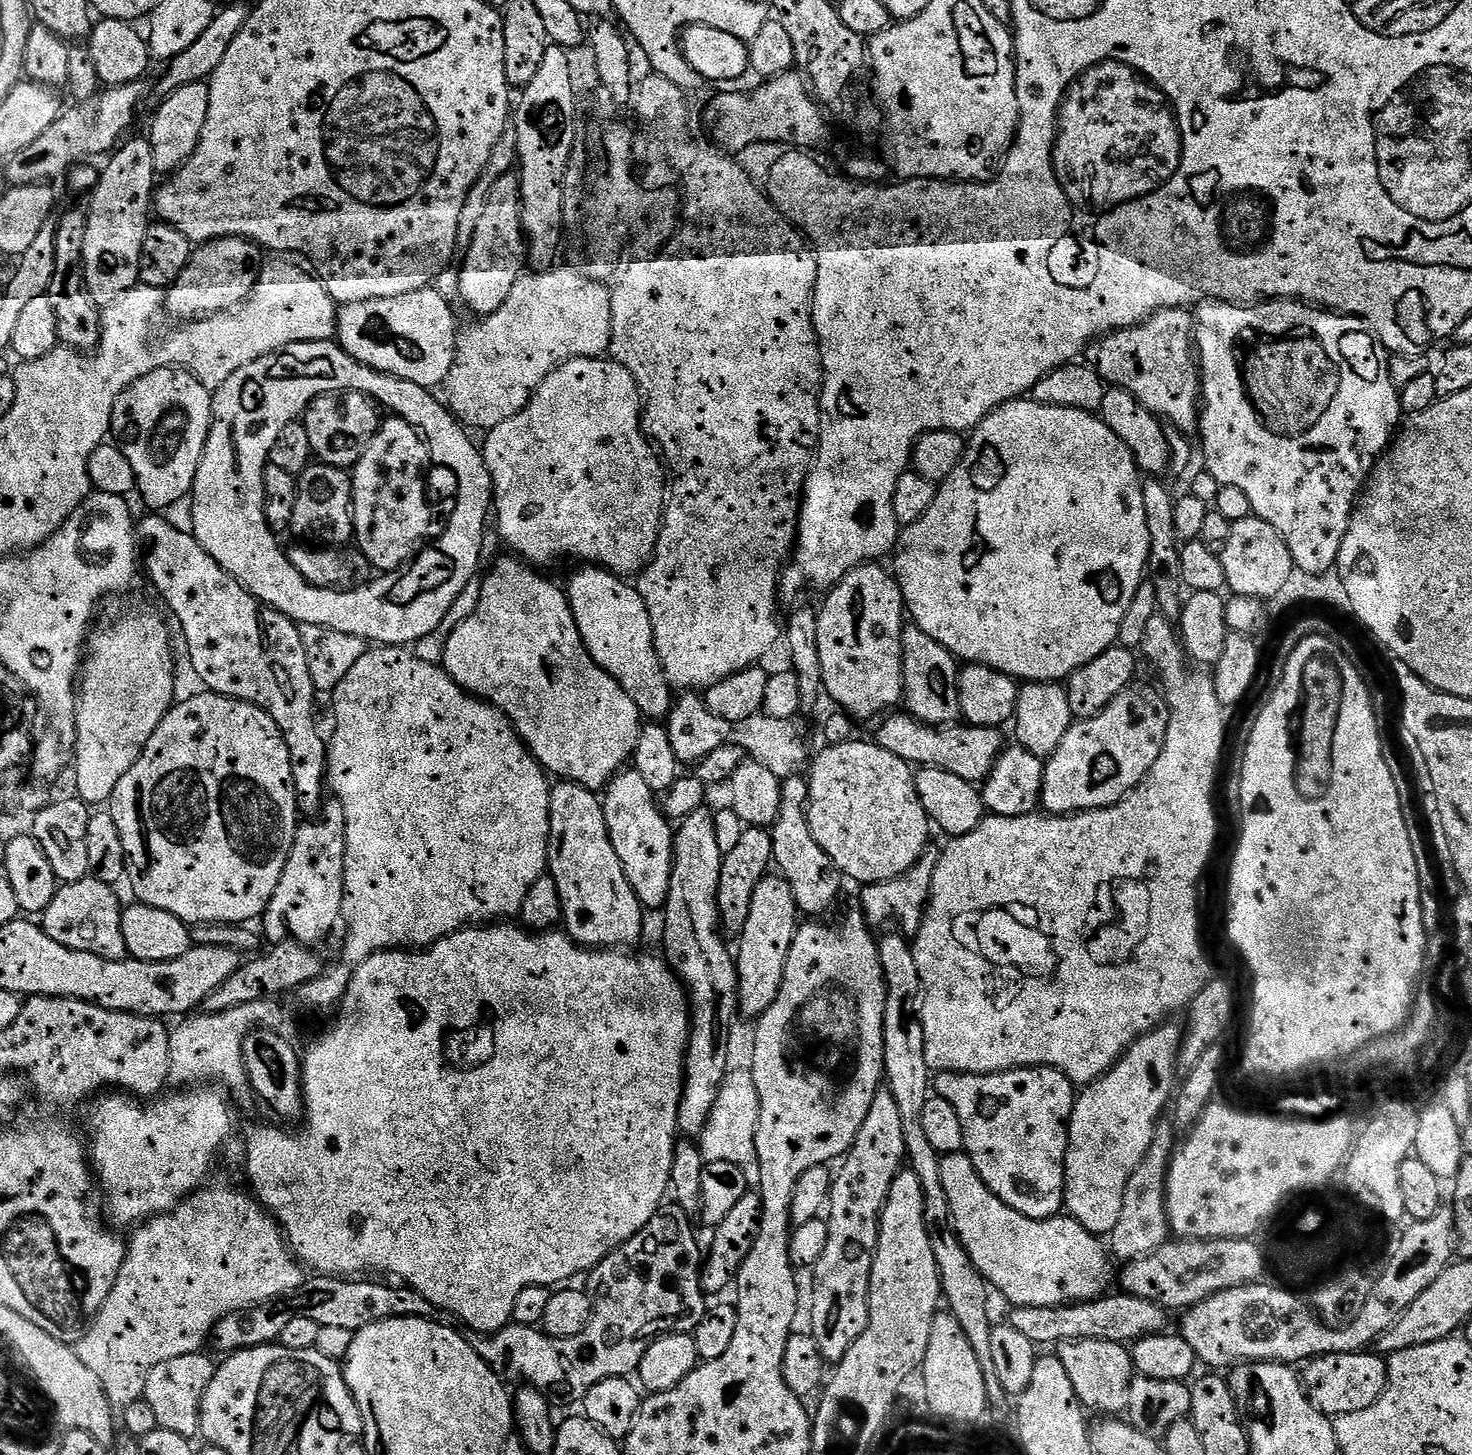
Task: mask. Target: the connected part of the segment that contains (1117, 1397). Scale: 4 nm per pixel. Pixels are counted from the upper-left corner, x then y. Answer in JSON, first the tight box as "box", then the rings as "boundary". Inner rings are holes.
{"box":[1054,1340,1134,1414],"boundary":[[[1064,1340],[1055,1345],[1054,1354],[1066,1366],[1081,1404],[1096,1414],[1120,1414],[1128,1407],[1128,1387],[1134,1375],[1132,1354],[1125,1345],[1105,1340]]]}

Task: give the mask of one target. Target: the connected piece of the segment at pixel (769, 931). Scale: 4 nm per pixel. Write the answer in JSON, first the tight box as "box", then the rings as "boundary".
{"box":[734,874,798,1018],"boundary":[[[769,874],[758,882],[754,898],[750,902],[750,914],[746,926],[738,934],[740,949],[734,952],[736,974],[740,983],[739,1011],[752,1018],[759,1018],[780,993],[782,978],[786,970],[786,954],[794,942],[798,927],[798,909],[790,886],[779,874]]]}

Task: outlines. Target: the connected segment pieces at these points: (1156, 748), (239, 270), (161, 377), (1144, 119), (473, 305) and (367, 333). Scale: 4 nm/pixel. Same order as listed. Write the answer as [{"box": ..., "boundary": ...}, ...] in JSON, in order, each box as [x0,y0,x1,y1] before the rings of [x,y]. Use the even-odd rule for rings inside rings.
[{"box":[1040,686,1168,816],"boundary":[[[1129,686],[1114,698],[1096,716],[1088,720],[1076,720],[1066,730],[1058,750],[1044,760],[1044,781],[1040,803],[1045,813],[1054,816],[1067,816],[1073,812],[1089,812],[1095,808],[1109,808],[1121,798],[1133,792],[1148,776],[1149,770],[1158,762],[1162,746],[1166,742],[1168,729],[1168,701],[1155,687],[1136,688]]]},{"box":[166,236,262,322],"boundary":[[[223,236],[220,240],[209,240],[207,244],[199,245],[193,251],[186,270],[172,283],[166,292],[166,312],[172,315],[176,322],[191,322],[205,316],[214,316],[218,312],[231,312],[240,307],[254,290],[256,279],[260,277],[262,267],[262,249],[259,244],[245,240],[242,236]]]},{"box":[110,366,213,510],"boundary":[[[169,366],[167,368],[159,368],[154,370],[150,374],[146,374],[142,378],[138,378],[133,384],[131,384],[125,392],[118,398],[118,402],[114,406],[112,411],[112,431],[110,433],[111,439],[122,450],[122,454],[126,456],[128,462],[130,462],[131,469],[134,470],[134,478],[136,479],[136,492],[139,495],[144,495],[145,509],[148,510],[164,510],[160,508],[172,508],[180,499],[187,497],[191,493],[194,486],[194,478],[196,477],[196,471],[198,466],[202,462],[202,454],[204,453],[204,447],[208,441],[208,435],[210,434],[210,426],[212,425],[212,397],[213,393],[209,391],[206,386],[202,386],[201,382],[198,382],[197,378],[194,378],[188,372],[185,372],[181,368]]]},{"box":[1054,60,1182,213],"boundary":[[[1107,60],[1101,64],[1096,64],[1090,70],[1086,70],[1072,83],[1065,96],[1063,104],[1060,106],[1060,118],[1056,121],[1056,151],[1054,159],[1056,161],[1056,177],[1066,194],[1066,198],[1072,203],[1073,209],[1084,212],[1103,213],[1125,204],[1131,200],[1142,198],[1154,190],[1158,190],[1164,183],[1178,170],[1180,159],[1182,158],[1182,138],[1180,137],[1180,123],[1176,121],[1176,113],[1168,99],[1147,76],[1135,72],[1129,64],[1124,64],[1120,60]]]},{"box":[458,171,526,318],"boundary":[[[510,171],[504,176],[498,178],[493,184],[493,188],[489,190],[488,197],[486,198],[485,205],[483,207],[483,215],[480,215],[478,219],[478,226],[474,229],[474,234],[469,242],[469,248],[462,252],[462,258],[464,258],[464,265],[459,265],[460,272],[460,291],[458,295],[459,302],[465,304],[470,311],[473,312],[473,317],[483,318],[494,314],[494,310],[498,310],[498,306],[502,306],[502,302],[506,302],[506,298],[510,298],[512,287],[519,282],[525,262],[526,262],[526,241],[524,239],[524,227],[522,226],[522,214],[520,213],[520,177],[515,171]]]},{"box":[335,286,458,390],"boundary":[[[432,286],[414,290],[414,294],[398,294],[398,298],[374,298],[366,302],[345,304],[336,316],[335,339],[344,352],[359,364],[365,364],[394,378],[402,378],[406,382],[414,382],[414,386],[436,390],[450,374],[450,366],[454,366],[456,357],[458,327],[456,328],[456,316],[452,313],[451,306],[450,300]]]}]

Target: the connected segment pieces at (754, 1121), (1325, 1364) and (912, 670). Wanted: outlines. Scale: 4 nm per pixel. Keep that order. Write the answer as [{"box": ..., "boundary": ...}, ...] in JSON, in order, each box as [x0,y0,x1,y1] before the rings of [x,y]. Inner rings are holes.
[{"box":[698,1071,760,1186],"boundary":[[[729,1071],[718,1090],[718,1098],[714,1098],[714,1106],[710,1110],[706,1126],[698,1137],[698,1147],[705,1161],[730,1162],[738,1166],[738,1170],[746,1174],[746,1182],[750,1186],[759,1185],[760,1182],[758,1150],[756,1149],[759,1113],[758,1090],[754,1086],[751,1071]]]},{"box":[1302,1350,1388,1416],"boundary":[[[1372,1350],[1317,1356],[1303,1365],[1302,1383],[1310,1402],[1328,1416],[1354,1414],[1366,1410],[1366,1406],[1374,1406],[1388,1388],[1388,1362],[1383,1355]]]},{"box":[904,626,960,726],"boundary":[[[915,626],[905,627],[904,630],[904,699],[909,704],[911,715],[922,724],[948,726],[954,718],[960,716],[960,699],[958,698],[958,664],[948,651],[934,642],[922,629]]]}]

